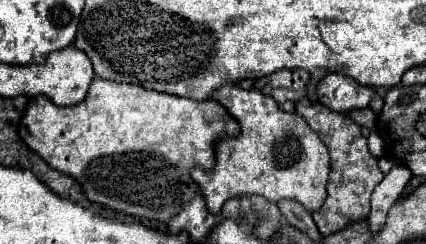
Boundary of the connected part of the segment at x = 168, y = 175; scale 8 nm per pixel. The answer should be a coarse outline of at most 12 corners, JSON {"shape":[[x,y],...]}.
{"shape":[[93,77],[31,97],[21,139],[89,201],[159,223],[237,121]]}

